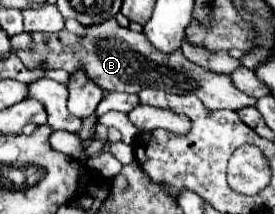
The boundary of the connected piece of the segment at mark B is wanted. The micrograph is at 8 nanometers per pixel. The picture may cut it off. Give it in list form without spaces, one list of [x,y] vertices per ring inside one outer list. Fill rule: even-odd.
[[[106,19],[98,25],[86,27],[86,35],[82,39],[64,29],[56,33],[32,35],[32,47],[28,51],[18,51],[18,57],[26,69],[64,69],[68,73],[84,69],[84,73],[106,91],[138,93],[140,89],[146,87],[158,87],[170,93],[182,95],[192,93],[210,111],[214,109],[236,111],[256,103],[254,97],[236,89],[228,75],[216,75],[212,71],[202,69],[200,65],[188,61],[182,51],[176,51],[174,55],[162,55],[162,51],[154,51],[144,33],[134,33],[128,27],[120,27],[116,19]]]

